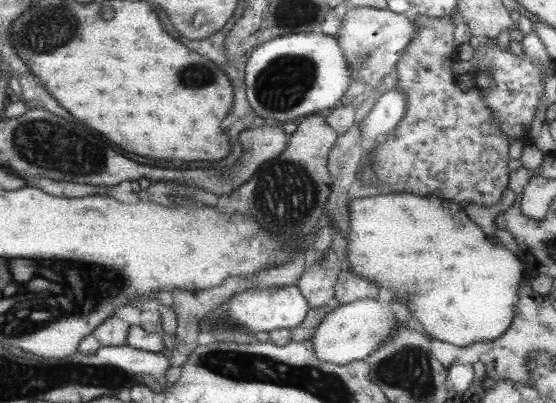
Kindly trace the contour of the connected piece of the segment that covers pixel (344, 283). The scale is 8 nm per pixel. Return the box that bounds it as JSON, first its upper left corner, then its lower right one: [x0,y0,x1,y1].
[334,267,377,304]

